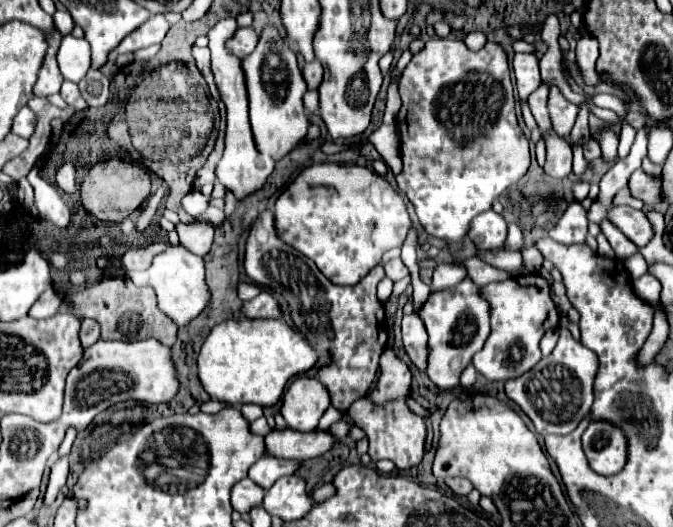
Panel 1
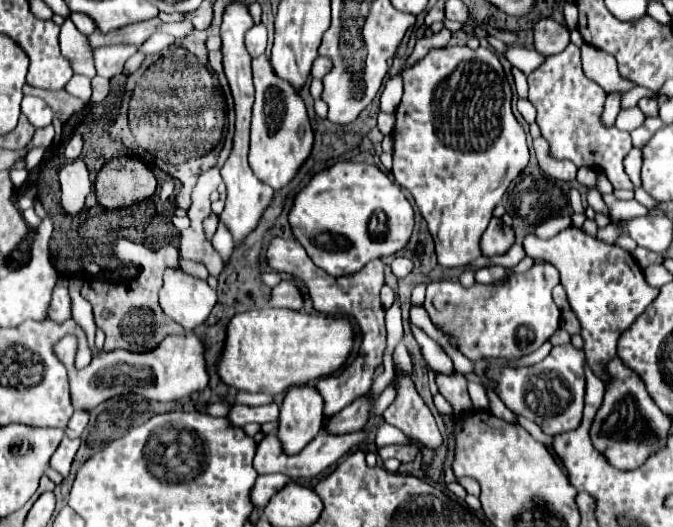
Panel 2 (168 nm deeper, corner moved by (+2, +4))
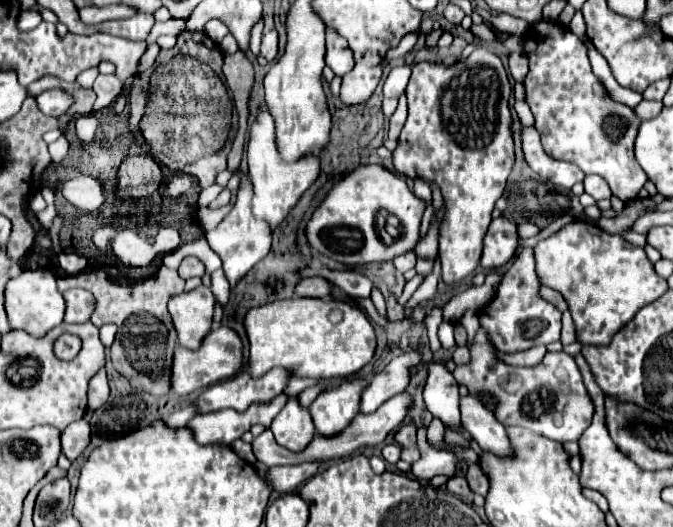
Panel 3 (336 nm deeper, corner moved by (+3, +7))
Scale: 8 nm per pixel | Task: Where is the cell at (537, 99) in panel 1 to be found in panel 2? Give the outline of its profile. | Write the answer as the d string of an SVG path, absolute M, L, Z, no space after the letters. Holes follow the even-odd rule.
M569 44L563 52L547 56L529 76L529 102L537 110L537 124L559 160L571 160L575 166L603 166L613 188L633 190L633 182L623 170L623 158L631 150L631 136L617 128L603 128L599 114L605 104L605 92L581 70L579 48Z

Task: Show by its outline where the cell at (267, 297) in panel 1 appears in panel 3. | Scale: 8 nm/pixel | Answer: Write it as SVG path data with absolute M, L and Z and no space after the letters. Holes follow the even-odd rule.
M306 277L298 283L296 293L300 297L328 297L332 293L332 283L324 277Z

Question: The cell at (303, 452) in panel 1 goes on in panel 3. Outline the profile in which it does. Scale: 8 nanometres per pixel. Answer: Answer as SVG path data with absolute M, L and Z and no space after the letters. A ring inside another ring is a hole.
M418 351L404 353L396 359L392 359L386 369L376 373L368 387L362 393L360 411L362 413L374 413L378 405L382 405L386 399L402 393L412 377L412 369L416 369L422 363L422 355Z

